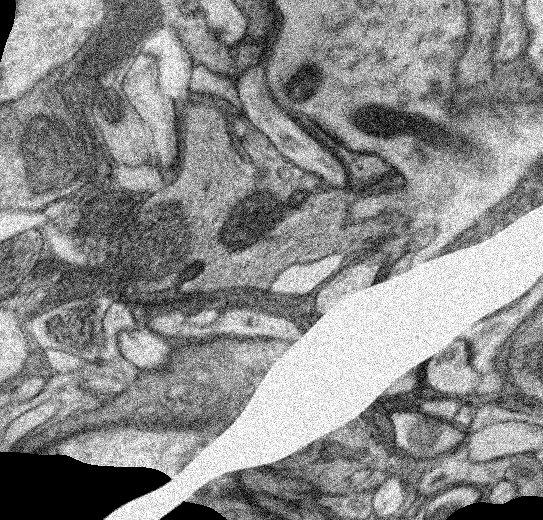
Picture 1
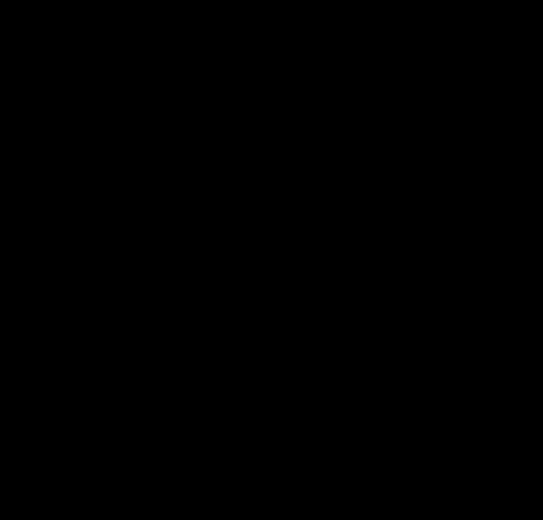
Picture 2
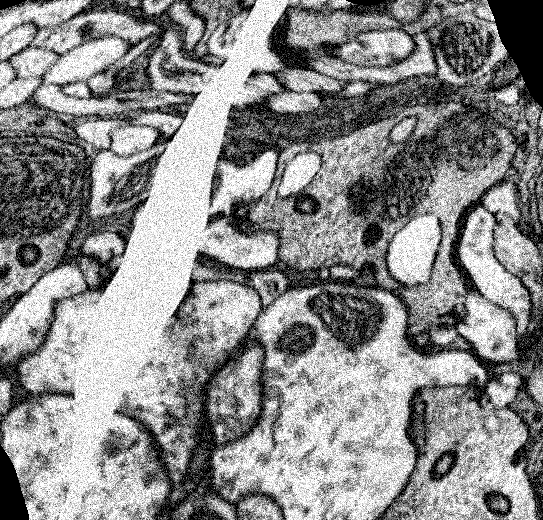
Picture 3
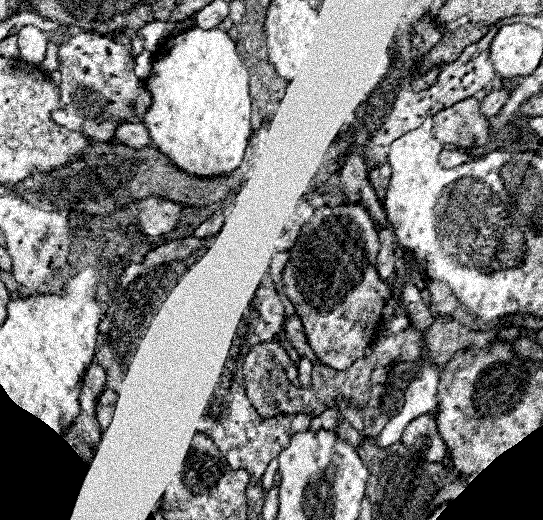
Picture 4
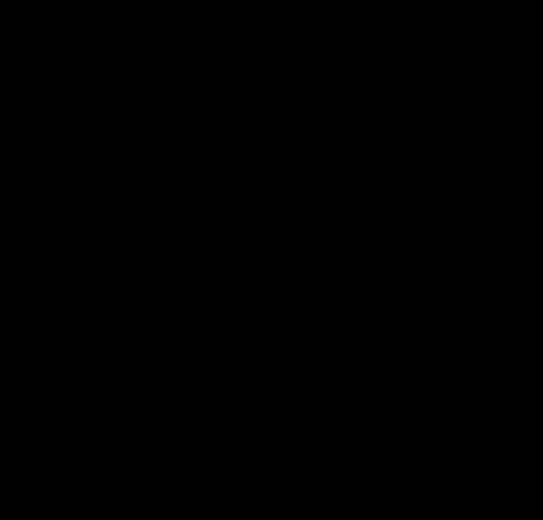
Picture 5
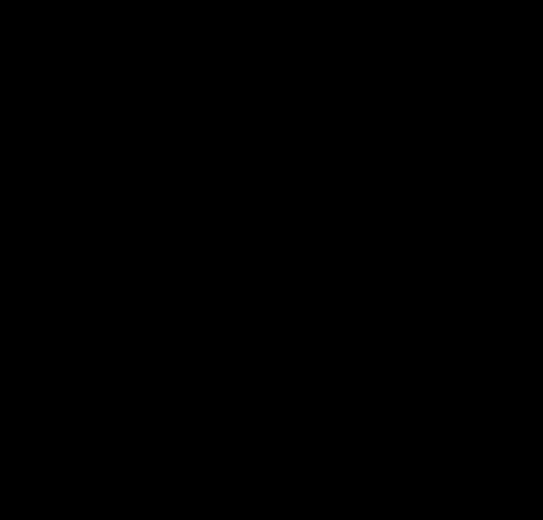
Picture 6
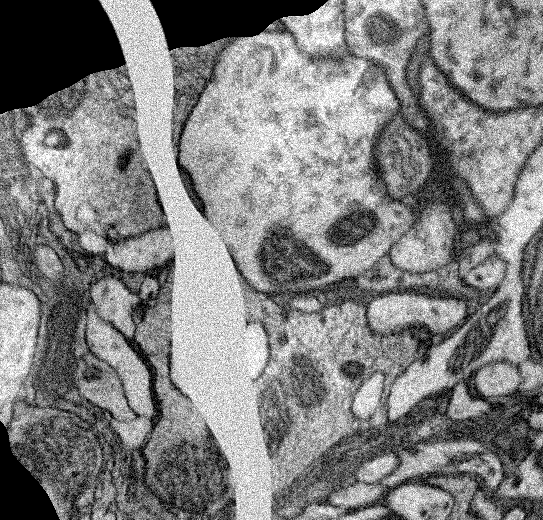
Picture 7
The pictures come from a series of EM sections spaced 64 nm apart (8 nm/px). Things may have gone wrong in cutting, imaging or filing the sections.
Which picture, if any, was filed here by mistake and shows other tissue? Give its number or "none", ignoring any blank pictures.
4

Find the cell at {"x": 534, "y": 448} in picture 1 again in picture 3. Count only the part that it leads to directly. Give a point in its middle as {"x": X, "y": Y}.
{"x": 77, "y": 65}

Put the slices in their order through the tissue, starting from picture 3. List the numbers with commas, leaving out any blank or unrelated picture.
3, 7, 1

